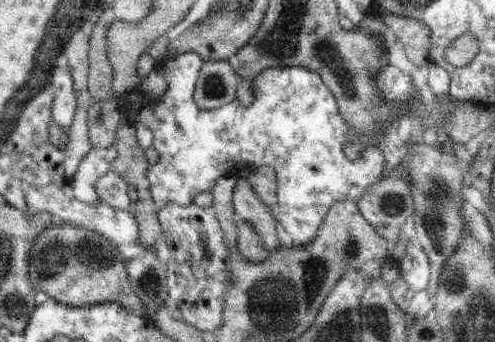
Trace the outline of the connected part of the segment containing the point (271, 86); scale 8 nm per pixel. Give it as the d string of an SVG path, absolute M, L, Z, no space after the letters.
M192 51L174 56L170 60L164 59L160 65L164 71L166 89L161 95L149 97L135 88L118 96L128 122L143 124L152 130L153 148L159 153L159 160L149 166L147 178L150 196L159 208L166 204L192 204L195 196L214 188L216 180L235 176L238 172L236 167L241 162L252 171L268 166L274 168L277 179L278 209L274 216L287 232L289 243L302 246L318 236L318 227L322 225L334 203L344 200L356 202L366 194L371 185L381 180L384 172L398 167L410 154L407 143L398 133L401 117L396 117L382 123L380 131L376 133L377 146L362 133L354 135L361 147L361 156L357 160L349 160L345 156L345 143L352 139L352 134L356 134L356 131L338 112L336 99L321 76L305 66L278 66L262 70L252 80L254 101L250 106L240 105L240 101L234 99L215 109L201 109L196 105L193 94L202 64L203 58Z

